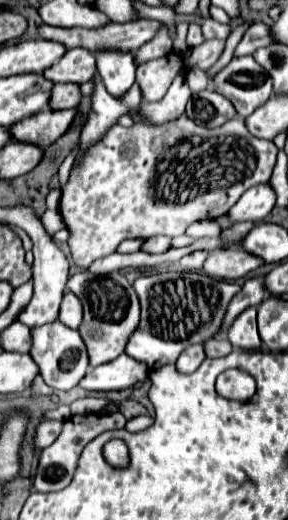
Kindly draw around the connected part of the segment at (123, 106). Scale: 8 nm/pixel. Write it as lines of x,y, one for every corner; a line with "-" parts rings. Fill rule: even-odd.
93,76
93,92
91,92
91,110
87,114
87,122
81,132
81,148
87,146
87,142
95,142
103,130
109,130
113,124
117,124
119,116
127,114
131,108
139,106
143,102
141,88
137,82
131,86
131,90
123,98
113,98
107,94
101,76

